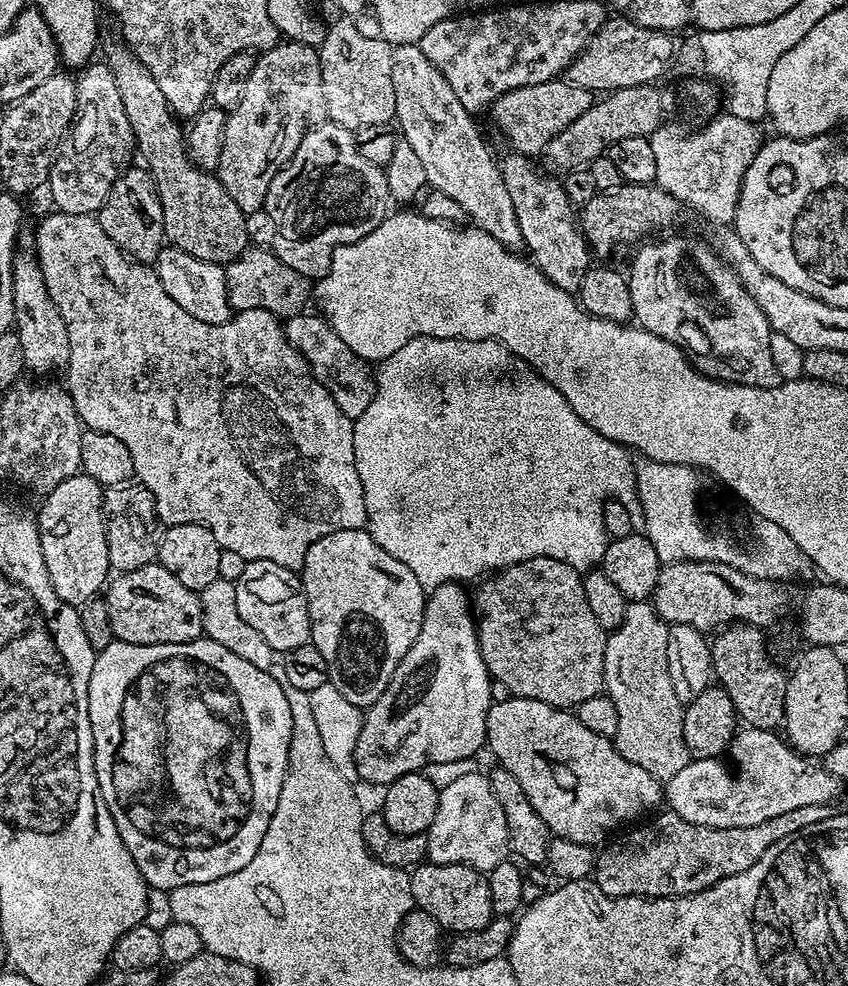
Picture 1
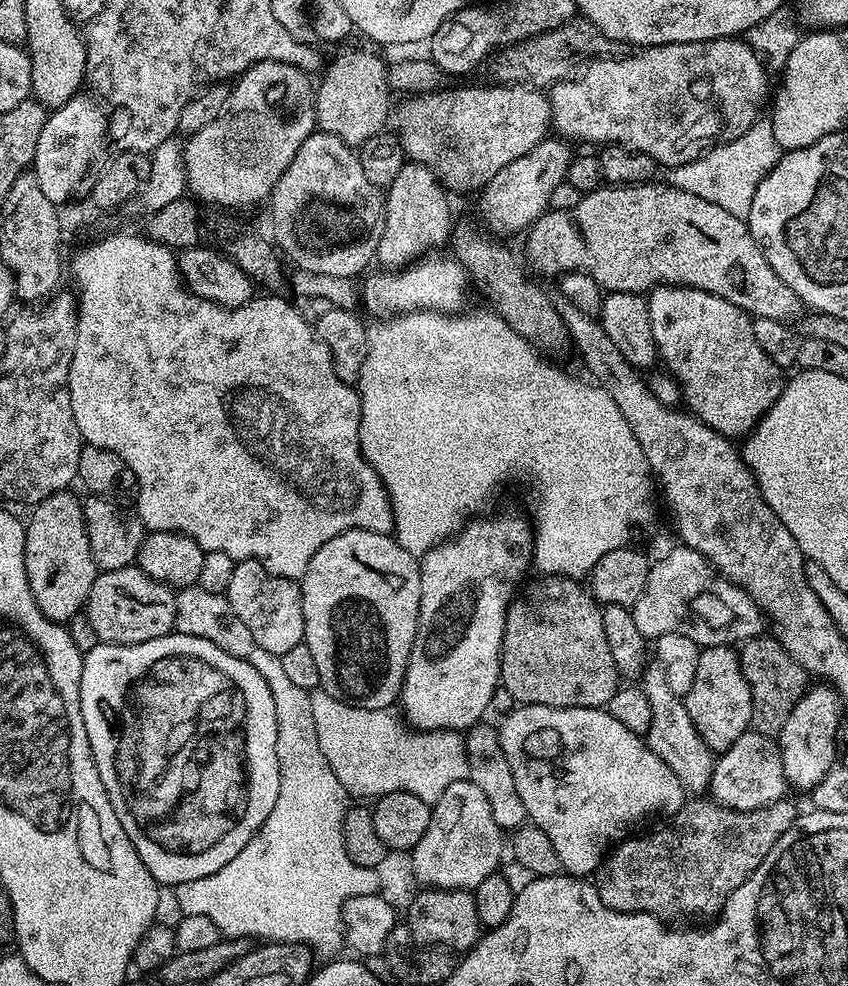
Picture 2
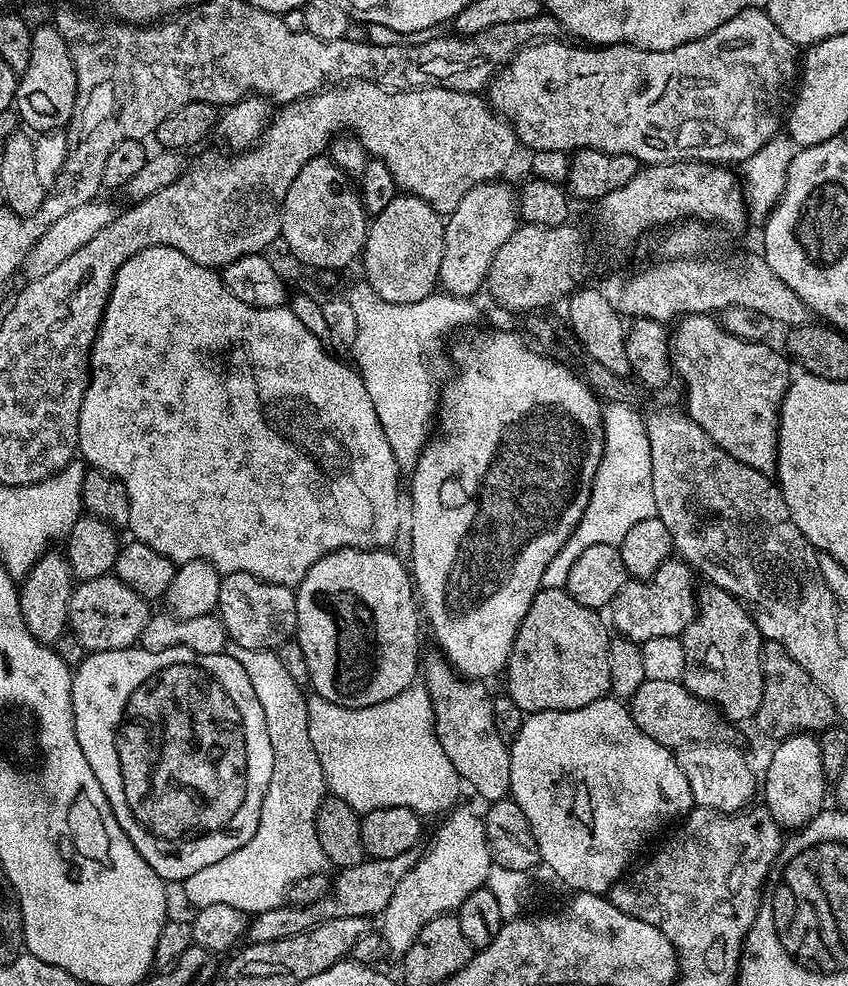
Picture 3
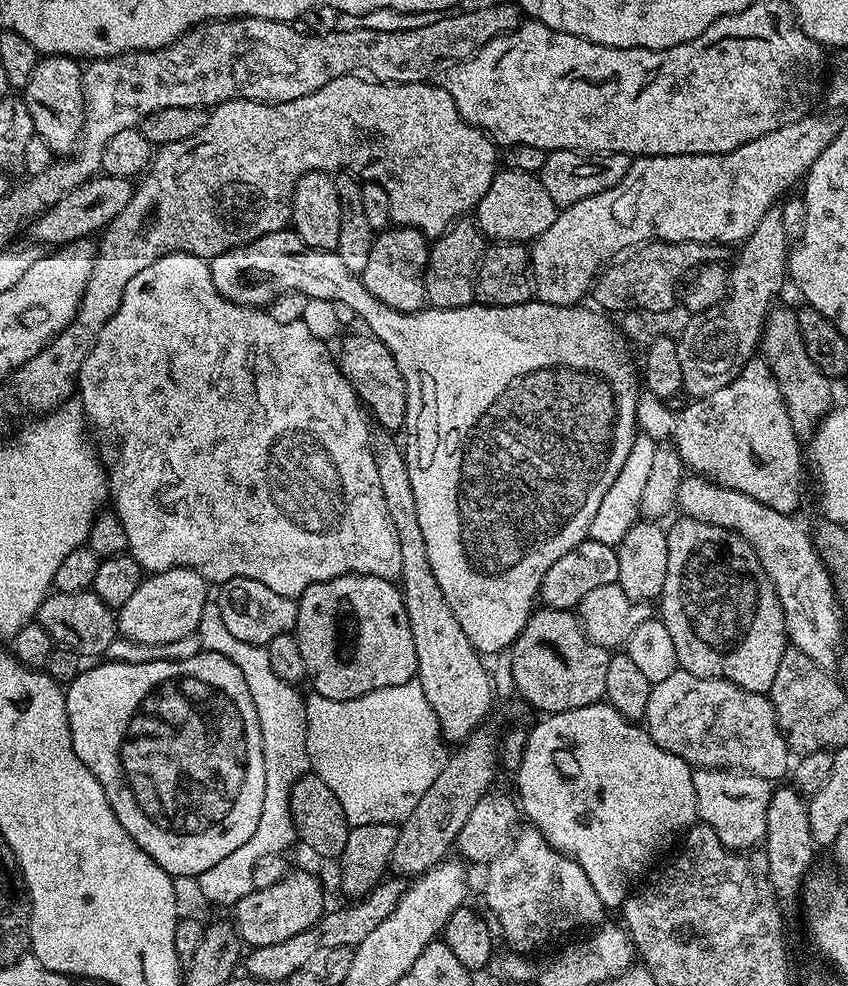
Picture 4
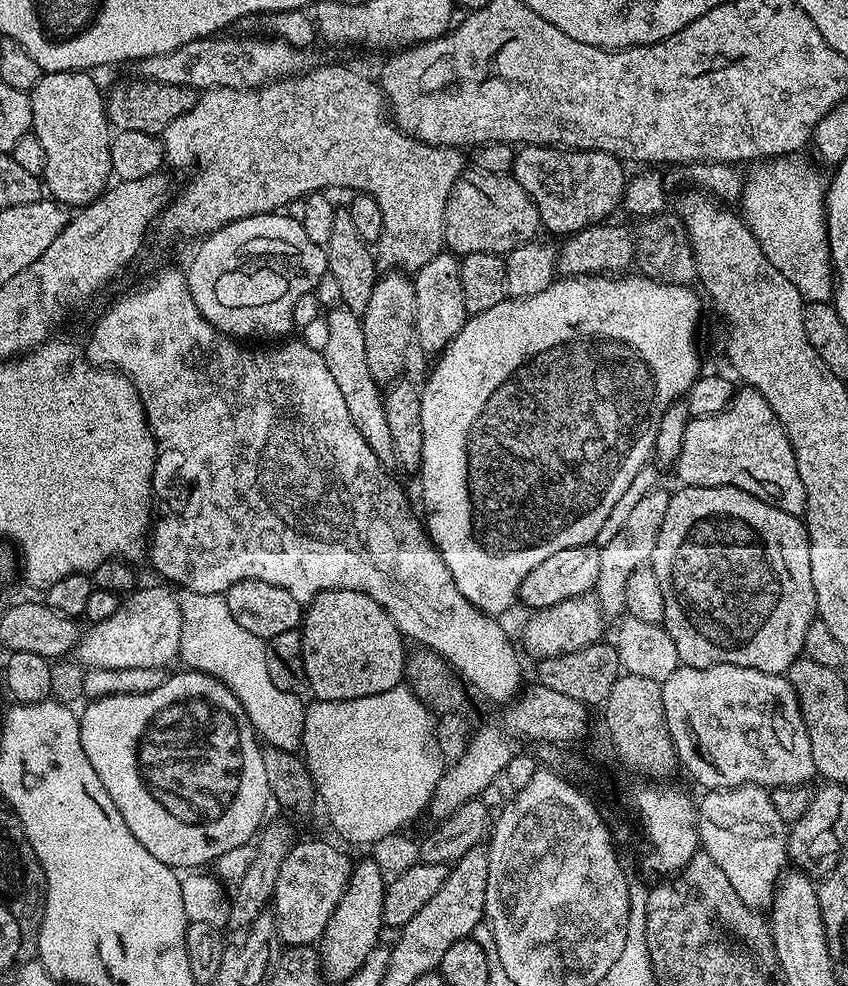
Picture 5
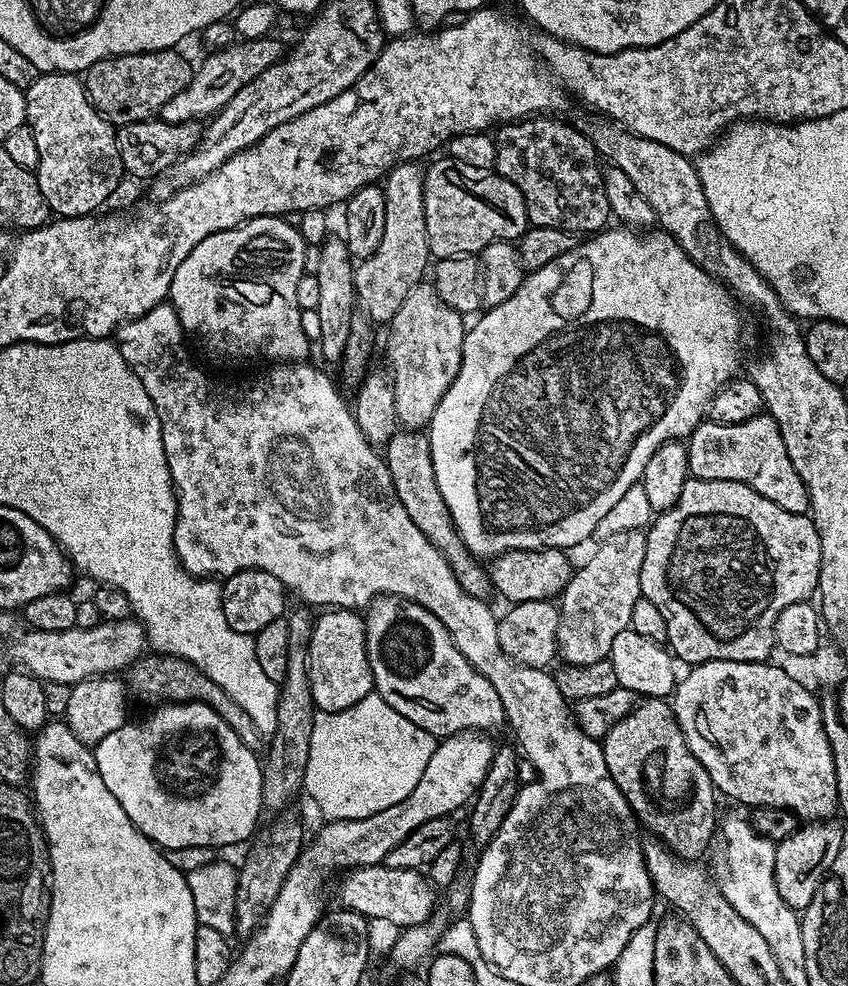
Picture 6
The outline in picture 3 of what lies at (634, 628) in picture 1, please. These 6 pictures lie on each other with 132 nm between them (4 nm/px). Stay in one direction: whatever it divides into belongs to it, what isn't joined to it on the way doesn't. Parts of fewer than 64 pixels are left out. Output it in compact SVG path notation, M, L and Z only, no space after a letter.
M688 742L676 752L676 761L690 782L693 801L699 807L719 812L738 812L753 803L752 795L758 792L758 776L752 773L748 760L732 744L717 742Z

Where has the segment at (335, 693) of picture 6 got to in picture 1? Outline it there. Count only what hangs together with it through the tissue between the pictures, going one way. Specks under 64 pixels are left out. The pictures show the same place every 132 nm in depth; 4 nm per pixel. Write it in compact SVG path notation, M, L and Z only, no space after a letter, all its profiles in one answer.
M338 530L306 550L302 569L310 610L311 644L322 653L328 683L361 710L367 710L394 678L398 662L422 630L426 590L406 562L398 562L367 530Z

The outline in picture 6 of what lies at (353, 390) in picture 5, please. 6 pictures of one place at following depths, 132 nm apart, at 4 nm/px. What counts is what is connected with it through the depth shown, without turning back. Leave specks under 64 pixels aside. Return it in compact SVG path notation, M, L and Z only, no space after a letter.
M329 238L319 245L320 257L315 257L314 274L318 278L318 306L322 334L318 341L320 352L330 363L339 365L344 358L346 341L350 335L350 318L357 315L356 270L354 258L347 244L340 238Z

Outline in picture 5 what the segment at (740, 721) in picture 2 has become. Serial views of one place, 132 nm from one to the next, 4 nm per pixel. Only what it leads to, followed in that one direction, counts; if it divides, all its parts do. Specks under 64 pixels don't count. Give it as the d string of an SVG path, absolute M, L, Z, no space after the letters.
M687 486L677 487L677 492L673 491L669 498L669 506L666 507L665 521L662 522L661 532L658 534L657 545L654 546L654 552L650 561L650 566L654 570L654 574L658 578L658 586L662 586L662 599L666 602L666 614L664 615L664 628L670 634L670 638L674 638L674 646L678 650L678 658L681 665L685 668L709 668L710 666L718 666L719 664L729 664L730 666L746 666L754 670L762 670L766 674L784 674L787 673L788 667L795 660L801 659L804 643L806 642L806 630L810 630L813 620L817 619L816 615L816 595L814 594L814 582L810 578L810 542L808 541L808 529L805 521L794 514L786 514L782 510L778 510L774 506L770 506L766 502L762 502L758 498L754 498L750 494L746 494L746 490L738 490L730 486L718 486L717 488L690 488Z

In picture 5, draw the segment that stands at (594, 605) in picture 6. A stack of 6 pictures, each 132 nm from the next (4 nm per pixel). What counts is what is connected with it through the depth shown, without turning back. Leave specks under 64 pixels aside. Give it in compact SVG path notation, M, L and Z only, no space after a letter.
M655 488L648 492L645 498L630 510L622 527L610 542L600 548L601 565L598 570L598 582L594 594L600 603L605 617L621 617L625 611L626 581L637 568L645 567L652 559L654 546L657 545L658 534L661 532L662 522L665 521L666 507L669 506L670 494Z

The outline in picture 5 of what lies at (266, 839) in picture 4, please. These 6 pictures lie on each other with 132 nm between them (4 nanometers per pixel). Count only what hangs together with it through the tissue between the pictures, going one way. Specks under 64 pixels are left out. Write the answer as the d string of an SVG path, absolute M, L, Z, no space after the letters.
M185 591L180 596L180 613L182 614L182 642L179 659L185 660L187 667L194 672L205 672L207 676L218 678L243 706L248 720L252 723L257 737L270 748L281 748L287 752L296 752L304 742L304 710L305 701L299 700L296 692L278 690L274 682L270 682L270 673L266 671L266 641L258 638L258 634L250 634L238 622L234 622L234 614L230 614L230 606L223 595L198 594Z

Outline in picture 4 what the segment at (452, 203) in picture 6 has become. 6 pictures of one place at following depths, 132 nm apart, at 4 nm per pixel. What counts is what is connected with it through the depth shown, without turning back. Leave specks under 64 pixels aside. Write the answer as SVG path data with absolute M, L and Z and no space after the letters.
M497 171L490 182L490 190L482 194L474 209L474 223L492 242L524 244L535 240L542 230L554 222L558 209L554 198L546 194L539 175L530 172Z

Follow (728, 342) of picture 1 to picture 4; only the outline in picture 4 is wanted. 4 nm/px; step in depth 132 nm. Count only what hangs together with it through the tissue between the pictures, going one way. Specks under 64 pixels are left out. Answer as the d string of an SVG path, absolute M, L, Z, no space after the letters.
M754 358L730 382L730 386L722 386L722 390L714 390L714 394L693 399L692 404L685 406L681 412L671 412L669 405L647 390L641 391L636 403L636 423L643 435L651 440L671 441L680 455L685 469L714 480L724 488L738 490L766 506L770 510L778 510L778 514L792 516L800 504L800 444L801 437L794 434L792 419L788 413L786 402L782 398L782 390L770 370L768 361Z

